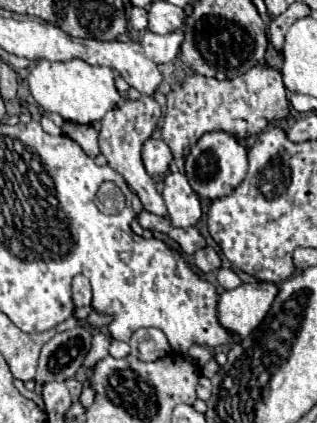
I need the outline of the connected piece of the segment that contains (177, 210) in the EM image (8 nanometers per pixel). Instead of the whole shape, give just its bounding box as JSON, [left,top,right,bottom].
[162,173,202,227]

